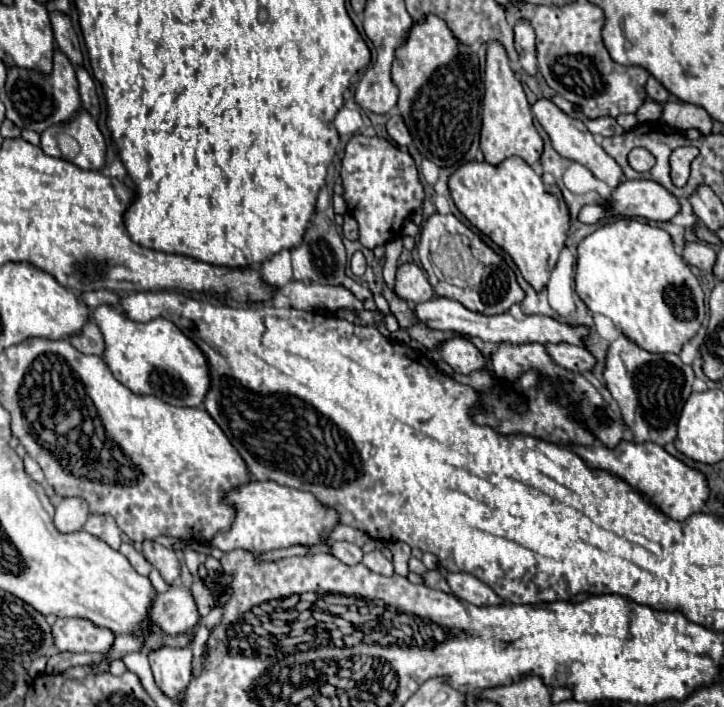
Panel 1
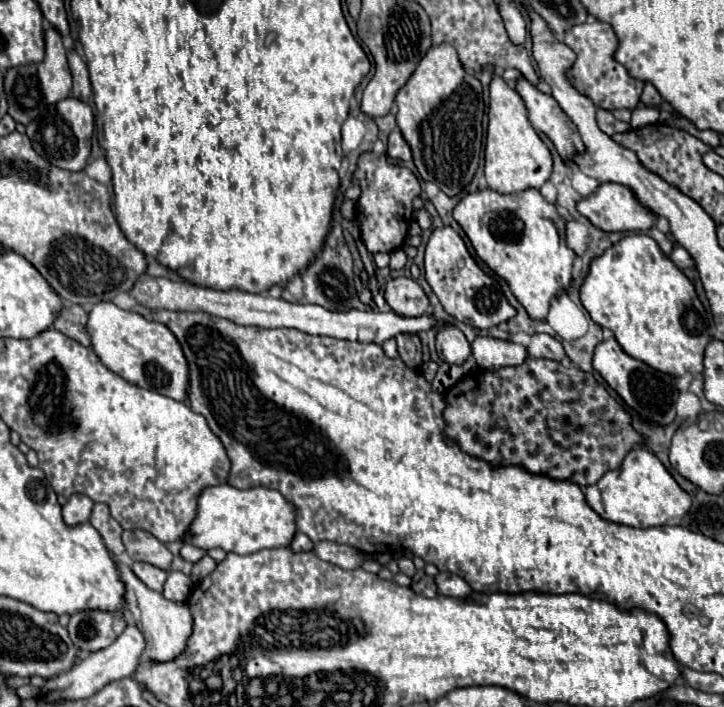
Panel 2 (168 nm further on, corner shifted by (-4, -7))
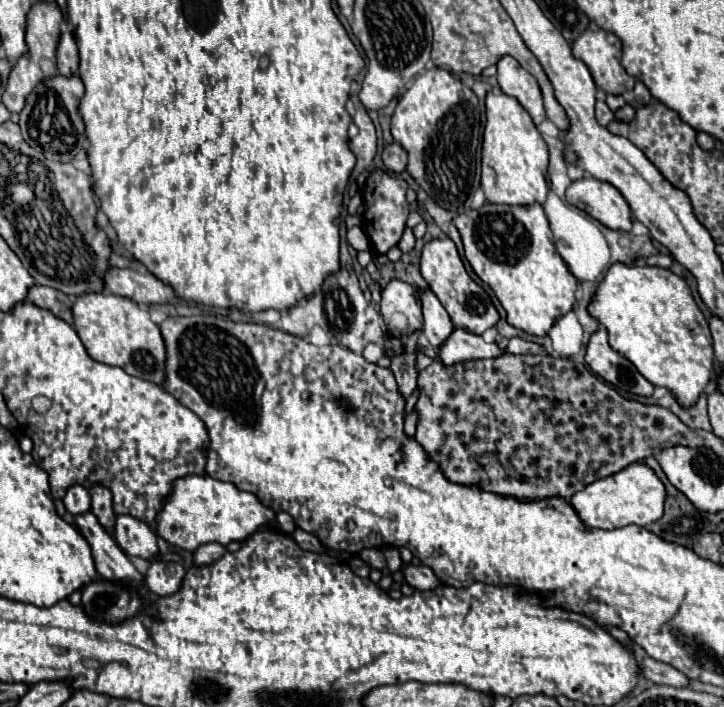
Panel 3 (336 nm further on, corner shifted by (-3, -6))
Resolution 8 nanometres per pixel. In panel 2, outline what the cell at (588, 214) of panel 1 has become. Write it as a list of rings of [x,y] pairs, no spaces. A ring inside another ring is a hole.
[[[613,182],[601,184],[593,196],[581,198],[577,210],[603,232],[647,232],[655,224],[655,214],[641,206],[627,186]]]

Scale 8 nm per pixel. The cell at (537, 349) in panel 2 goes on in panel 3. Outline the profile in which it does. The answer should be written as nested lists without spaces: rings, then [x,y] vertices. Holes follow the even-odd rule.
[[[514,337],[514,339],[508,341],[506,351],[508,351],[508,353],[522,353],[522,355],[526,355],[526,353],[544,353],[544,347],[542,347],[540,343],[524,341],[524,339],[520,339],[520,337]]]

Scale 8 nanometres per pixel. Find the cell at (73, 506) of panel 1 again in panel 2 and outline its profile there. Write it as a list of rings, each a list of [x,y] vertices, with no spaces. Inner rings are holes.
[[[81,494],[71,496],[63,506],[63,520],[69,526],[85,524],[89,522],[91,510],[93,510],[93,500],[89,500],[89,496],[81,496]]]

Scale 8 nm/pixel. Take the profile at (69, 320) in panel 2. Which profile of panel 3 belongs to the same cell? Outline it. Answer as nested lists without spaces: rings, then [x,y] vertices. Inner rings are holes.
[[[34,285],[32,291],[28,291],[28,301],[34,303],[40,309],[50,311],[54,317],[66,321],[66,323],[74,323],[74,315],[72,315],[72,299],[68,295],[64,295],[62,291],[50,289],[50,287],[42,287],[42,285]]]

